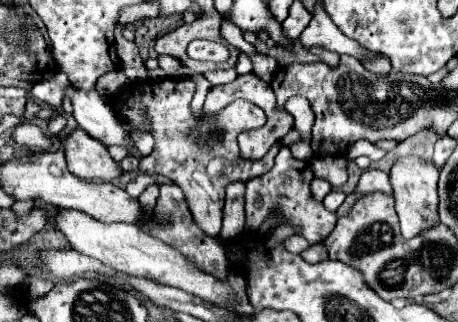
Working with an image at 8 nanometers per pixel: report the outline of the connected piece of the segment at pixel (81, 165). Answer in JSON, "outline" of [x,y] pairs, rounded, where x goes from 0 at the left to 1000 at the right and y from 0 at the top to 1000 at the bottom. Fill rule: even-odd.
{"outline":[[[179,398],[157,404],[140,435],[140,484],[162,547],[201,565],[245,565],[262,547],[262,516],[240,491],[227,447],[201,435]]]}

